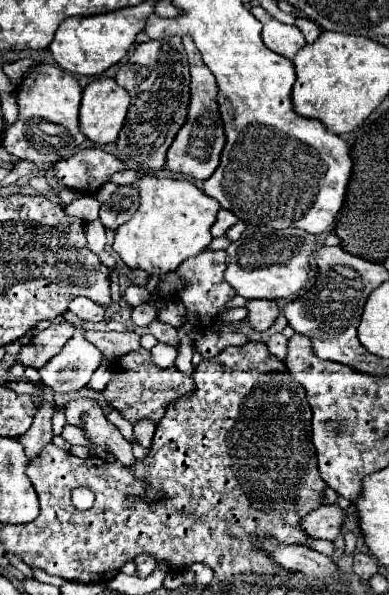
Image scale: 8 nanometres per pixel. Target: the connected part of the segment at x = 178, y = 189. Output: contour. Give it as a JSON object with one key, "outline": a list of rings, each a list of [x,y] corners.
{"outline":[[[144,177],[138,183],[140,207],[130,221],[116,229],[114,251],[130,269],[142,269],[150,275],[164,275],[176,271],[184,259],[202,253],[210,241],[210,227],[216,221],[220,209],[218,201],[212,201],[194,183],[182,179]]]}

